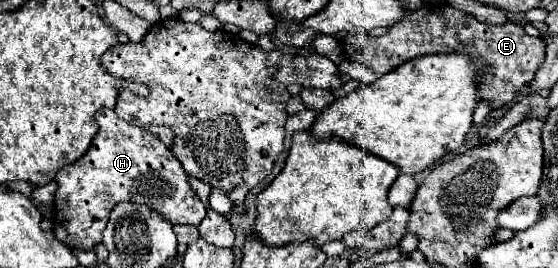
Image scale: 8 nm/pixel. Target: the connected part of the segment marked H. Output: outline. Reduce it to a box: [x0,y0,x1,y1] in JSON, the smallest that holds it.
[55,108,207,250]

